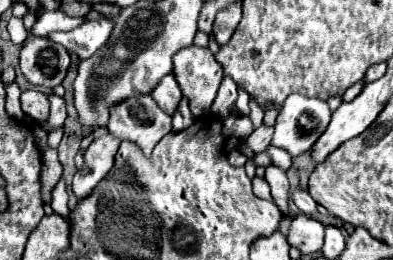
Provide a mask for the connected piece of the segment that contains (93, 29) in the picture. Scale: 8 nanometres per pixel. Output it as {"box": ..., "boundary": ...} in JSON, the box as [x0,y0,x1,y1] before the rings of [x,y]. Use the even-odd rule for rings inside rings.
{"box":[48,18,114,60],"boundary":[[[100,18],[100,20],[90,20],[70,32],[52,32],[48,38],[76,52],[78,58],[84,60],[84,58],[90,58],[100,46],[104,46],[104,42],[108,40],[108,34],[112,32],[112,26],[114,26],[112,20]]]}

